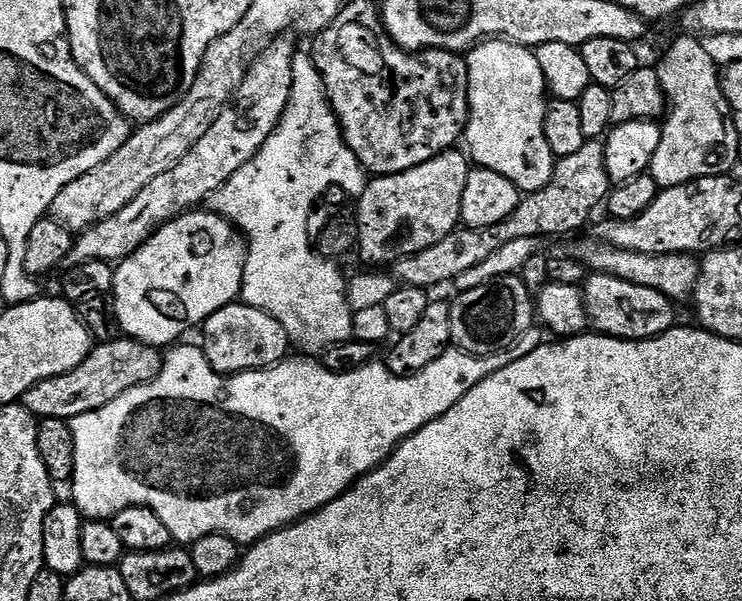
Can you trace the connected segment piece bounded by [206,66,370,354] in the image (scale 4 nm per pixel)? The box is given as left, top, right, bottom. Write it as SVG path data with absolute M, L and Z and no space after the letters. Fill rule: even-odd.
M311 66L299 69L292 77L292 93L280 124L266 138L262 150L230 182L226 182L206 204L211 211L239 228L248 246L248 261L242 278L239 299L270 314L286 330L289 341L301 348L304 354L323 354L336 344L346 344L353 339L352 307L348 304L348 280L340 273L339 263L318 254L314 240L308 237L308 219L312 207L323 192L332 187L344 192L359 194L368 185L370 176L358 162L354 150L344 140L344 131L336 120L328 101L322 74Z

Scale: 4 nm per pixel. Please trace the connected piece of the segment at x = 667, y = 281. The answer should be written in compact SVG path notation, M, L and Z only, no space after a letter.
M587 238L574 249L577 260L584 263L589 273L602 276L622 278L626 282L634 282L638 286L650 286L662 294L666 294L674 302L681 302L693 295L700 277L700 260L695 255L682 252L671 252L669 256L651 256L650 254L634 254L630 250L618 250L609 244L602 244L595 239Z

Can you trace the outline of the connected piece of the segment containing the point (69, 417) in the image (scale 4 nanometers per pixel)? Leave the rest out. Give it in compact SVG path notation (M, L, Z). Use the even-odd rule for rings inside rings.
M121 338L114 342L96 344L82 366L74 366L74 370L66 374L46 378L30 386L30 390L26 390L22 397L22 406L40 420L62 419L71 422L76 416L90 414L114 402L114 398L126 394L126 390L134 390L134 386L149 384L160 373L161 363L161 349L143 344L141 340Z

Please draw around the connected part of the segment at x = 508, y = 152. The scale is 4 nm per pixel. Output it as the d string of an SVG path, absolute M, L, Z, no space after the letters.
M493 38L476 45L467 53L466 59L466 141L471 159L481 168L489 168L502 174L502 178L510 178L521 193L542 190L552 180L557 157L552 155L550 142L546 142L544 123L549 97L535 51L512 40Z

